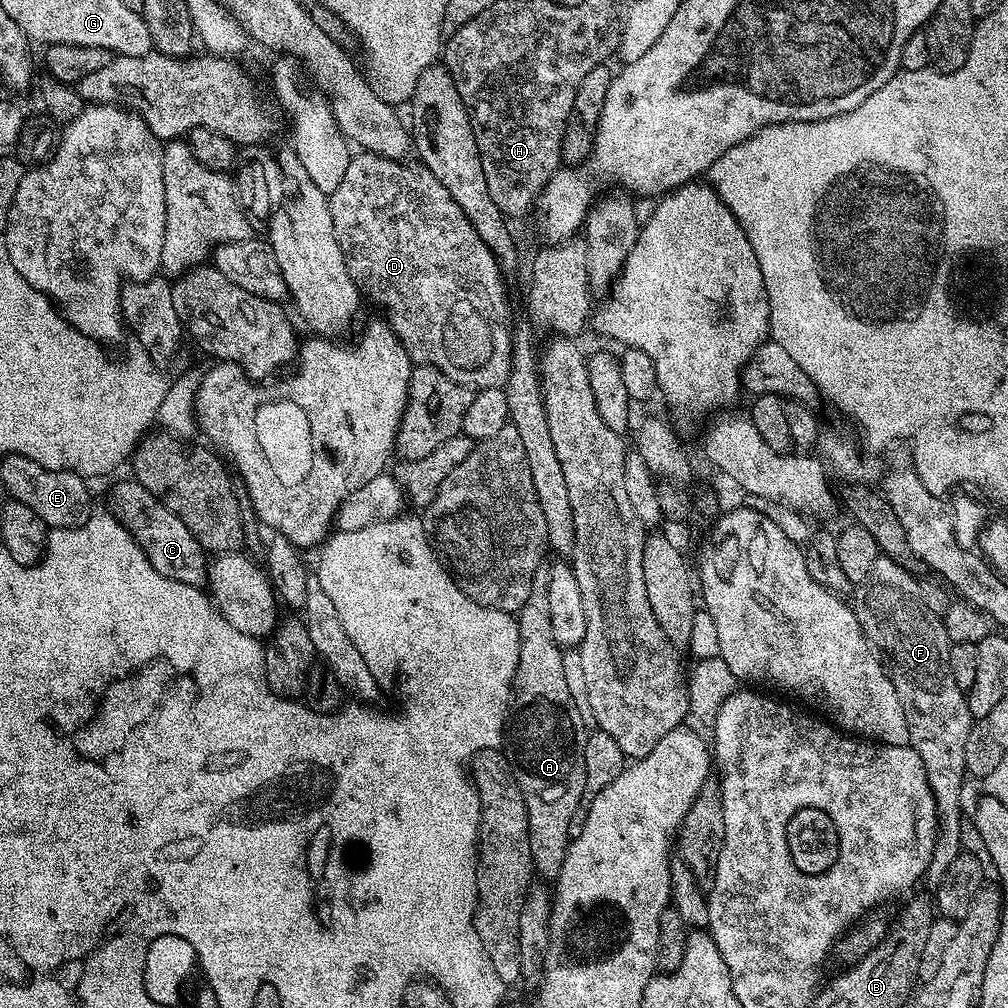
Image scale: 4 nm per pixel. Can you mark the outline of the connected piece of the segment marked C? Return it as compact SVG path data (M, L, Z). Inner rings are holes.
M134 478L127 479L118 481L112 488L110 508L116 519L138 541L148 555L150 566L154 566L158 574L166 574L166 578L174 578L183 584L203 585L208 579L210 563L206 549L190 530L186 530L186 522L182 522L174 510L166 510L166 506L162 506L162 502L158 502L158 498Z

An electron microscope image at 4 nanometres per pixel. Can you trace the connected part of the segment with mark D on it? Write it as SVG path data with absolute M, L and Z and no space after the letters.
M360 150L353 155L350 166L346 166L346 174L342 174L342 182L339 184L338 190L334 190L328 196L330 218L334 218L334 238L338 238L338 246L344 255L346 270L361 293L367 299L369 296L378 307L384 308L385 314L383 313L383 315L386 317L387 324L394 330L394 334L400 339L400 345L407 350L408 355L416 364L434 366L438 370L442 370L442 374L446 374L446 378L459 384L465 384L466 387L473 390L503 388L510 374L514 319L512 320L512 312L508 309L508 292L504 289L503 274L505 275L505 273L502 271L502 265L496 255L488 249L486 242L482 242L482 238L478 236L478 230L474 228L470 218L466 218L466 214L462 212L462 206L458 206L458 202L454 202L454 198L450 198L450 190L446 190L446 186L442 186L442 182L438 182L438 178L434 178L431 170L413 164L412 162L382 158L373 152Z

